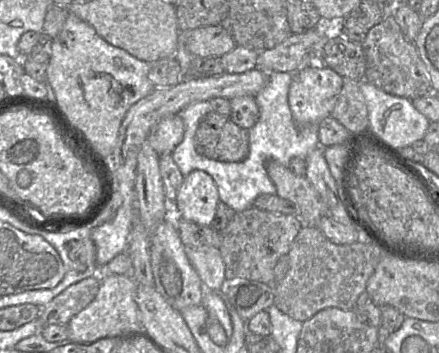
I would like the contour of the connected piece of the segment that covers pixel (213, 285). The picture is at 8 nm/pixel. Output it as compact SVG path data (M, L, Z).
M212 246L186 247L185 252L207 289L213 292L224 289L227 284L225 266L218 248Z

